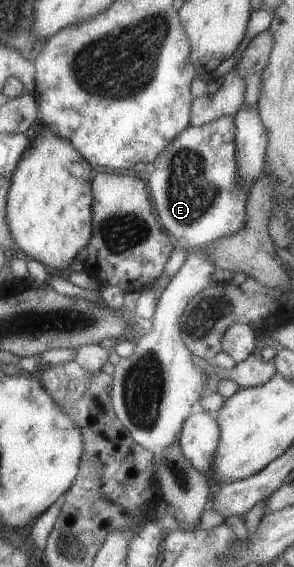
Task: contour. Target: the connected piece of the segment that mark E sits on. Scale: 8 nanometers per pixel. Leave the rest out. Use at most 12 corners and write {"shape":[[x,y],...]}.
{"shape":[[235,115],[190,124],[146,182],[188,249],[244,227]]}

